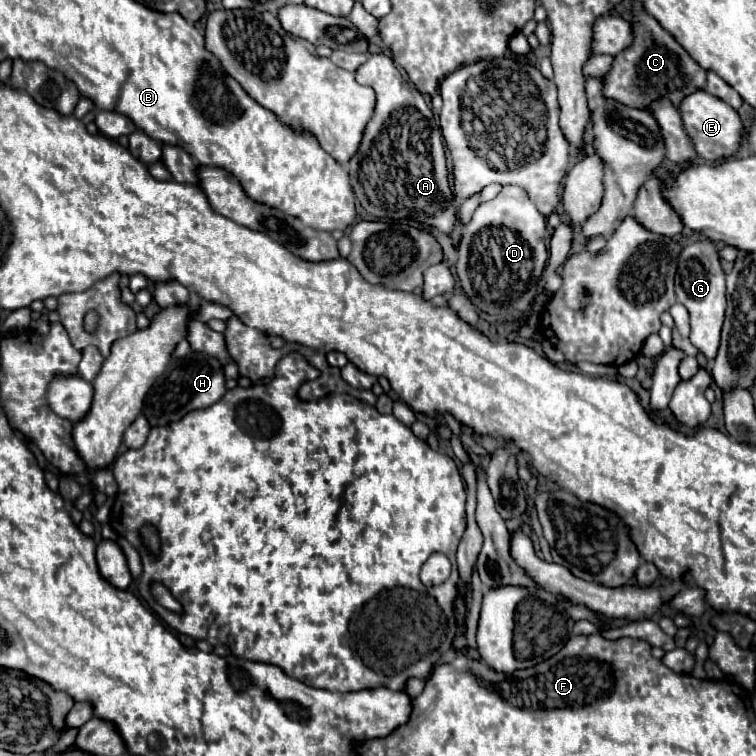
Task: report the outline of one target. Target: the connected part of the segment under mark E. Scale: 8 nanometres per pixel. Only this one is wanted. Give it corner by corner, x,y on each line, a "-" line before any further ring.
693,92
693,96
687,96
681,102
681,118
683,118
683,126
687,130
687,134
691,136
695,150
701,158
709,160
709,162
719,162
723,158
729,158
733,154
737,154
737,150
741,148
743,142
743,132
745,126
739,118
739,114
729,108
729,104
725,104
723,100
717,100
715,96
709,96
707,92

